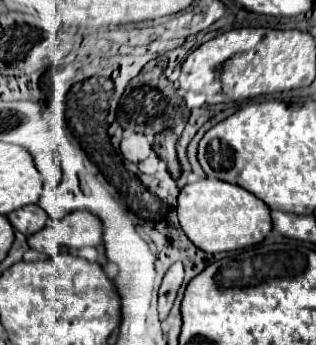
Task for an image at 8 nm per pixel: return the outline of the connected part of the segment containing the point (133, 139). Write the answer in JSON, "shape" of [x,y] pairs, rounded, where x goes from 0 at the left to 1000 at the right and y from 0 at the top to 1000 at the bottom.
{"shape":[[[434,386],[434,391],[415,391],[415,397],[383,409],[383,443],[389,443],[396,461],[408,461],[421,472],[440,472],[478,443],[478,414],[459,391]]]}

